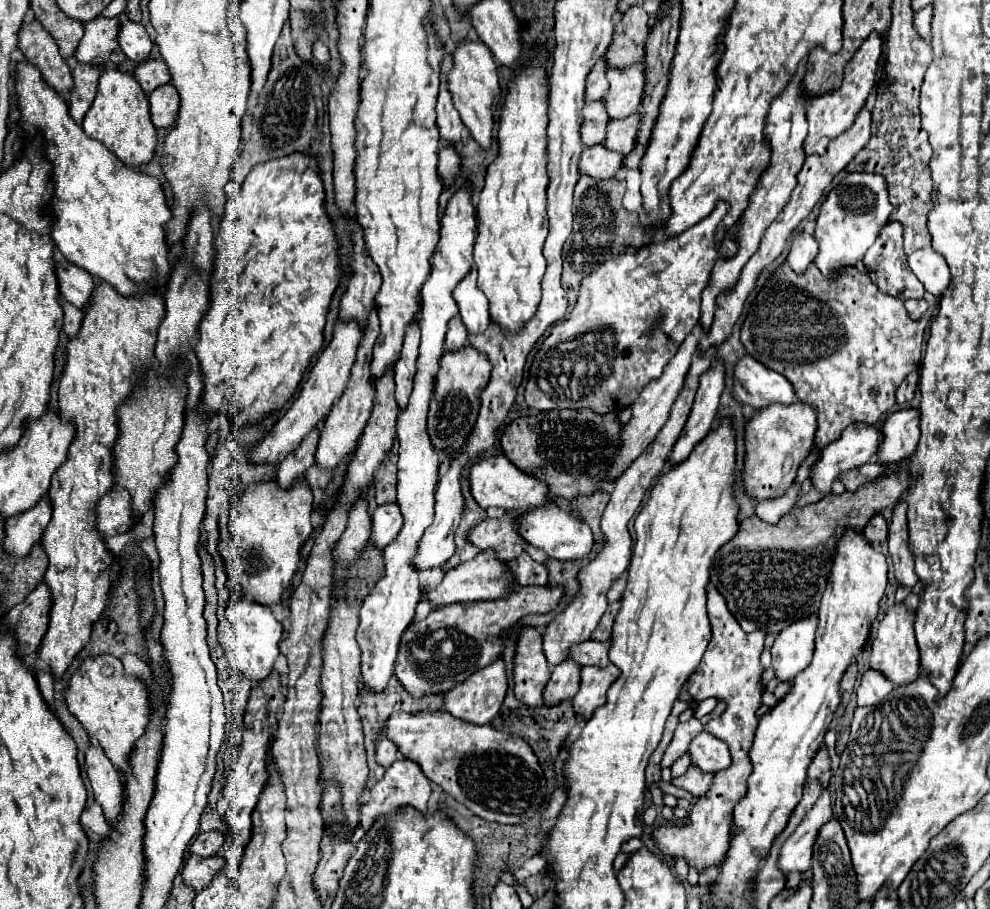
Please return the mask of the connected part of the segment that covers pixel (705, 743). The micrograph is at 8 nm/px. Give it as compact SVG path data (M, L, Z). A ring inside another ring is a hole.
M702 732L692 740L688 754L692 756L692 764L704 772L720 772L732 764L728 746L708 732Z

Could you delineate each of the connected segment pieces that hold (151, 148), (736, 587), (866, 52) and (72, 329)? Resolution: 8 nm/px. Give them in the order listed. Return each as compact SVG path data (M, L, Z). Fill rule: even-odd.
M106 66L98 82L98 94L88 114L84 116L82 130L86 136L102 142L126 166L146 166L156 152L156 128L148 114L148 96L140 90L136 78L118 68Z
M902 464L898 480L888 474L874 484L860 486L856 492L826 494L810 506L792 508L776 524L750 516L740 522L738 534L718 550L710 582L724 596L728 610L746 632L764 630L764 634L776 636L792 622L818 612L832 570L832 556L844 532L862 532L874 514L898 502L908 484L908 470Z
M872 32L864 44L860 46L860 50L854 54L854 58L848 62L846 70L844 70L844 82L838 90L828 92L824 96L816 96L808 102L806 106L806 116L808 116L808 136L804 142L804 150L806 154L826 154L826 148L830 144L832 138L836 138L838 134L842 134L844 130L848 130L856 118L856 114L864 108L870 92L876 86L878 80L878 70L880 70L880 56L882 56L882 48L884 48L884 40L878 32Z
M60 298L60 304L64 308L64 332L70 338L76 338L76 334L80 332L80 320L82 320L82 310L72 306L70 302L66 302L64 298Z

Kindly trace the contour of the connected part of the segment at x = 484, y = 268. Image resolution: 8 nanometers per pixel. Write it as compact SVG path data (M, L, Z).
M532 60L528 68L520 68L514 82L508 86L508 96L500 116L500 132L498 144L500 154L488 166L486 184L480 192L478 202L478 238L474 244L474 262L478 268L478 288L476 288L476 270L472 268L468 276L456 286L454 300L460 308L460 318L468 328L468 334L482 334L484 328L496 322L506 332L520 332L524 322L530 322L540 304L540 282L546 270L546 258L542 254L544 238L548 234L548 216L546 216L546 126L548 126L548 80L546 80L546 66L542 60Z

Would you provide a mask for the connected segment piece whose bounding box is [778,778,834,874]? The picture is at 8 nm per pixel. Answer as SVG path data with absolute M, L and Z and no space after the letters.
M822 780L824 792L822 796L816 800L814 808L804 816L804 820L800 822L800 826L796 828L796 832L786 840L786 844L780 850L780 870L782 872L792 872L792 870L800 870L806 872L812 864L812 846L816 842L816 832L820 830L820 826L824 826L824 822L830 822L834 812L832 812L832 804L830 804L830 796L826 792L828 780Z

